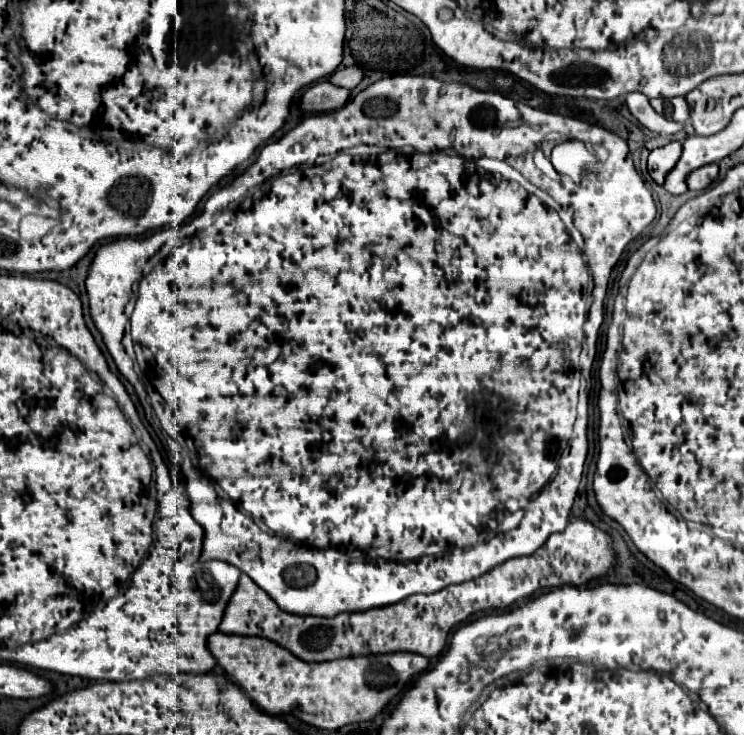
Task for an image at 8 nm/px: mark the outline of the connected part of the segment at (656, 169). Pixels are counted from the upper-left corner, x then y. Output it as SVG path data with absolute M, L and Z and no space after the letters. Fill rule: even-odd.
M672 141L672 143L664 145L664 147L658 147L658 149L654 149L650 153L650 157L648 157L648 173L658 185L662 185L666 175L674 169L674 165L680 159L680 153L682 153L682 145L678 141Z

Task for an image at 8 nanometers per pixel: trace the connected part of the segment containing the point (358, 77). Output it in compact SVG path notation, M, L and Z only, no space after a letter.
M354 65L354 67L344 67L344 69L338 69L336 73L332 73L330 81L340 85L340 87L346 87L346 89L354 89L360 81L364 79L364 71Z

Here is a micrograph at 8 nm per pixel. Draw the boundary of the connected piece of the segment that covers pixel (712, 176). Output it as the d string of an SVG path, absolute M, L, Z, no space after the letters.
M716 163L692 171L692 175L688 175L688 189L690 191L704 191L704 189L708 189L718 179L718 171L720 169L718 169Z

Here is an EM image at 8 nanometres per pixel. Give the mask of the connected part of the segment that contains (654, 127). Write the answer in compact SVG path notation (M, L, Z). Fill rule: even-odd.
M632 93L626 97L626 103L628 103L628 109L630 113L650 131L654 133L660 133L660 135L674 135L678 131L682 131L682 123L676 123L676 121L668 121L664 119L662 115L658 115L652 105L648 103L648 99L640 93Z

